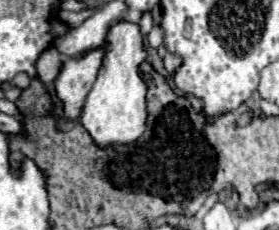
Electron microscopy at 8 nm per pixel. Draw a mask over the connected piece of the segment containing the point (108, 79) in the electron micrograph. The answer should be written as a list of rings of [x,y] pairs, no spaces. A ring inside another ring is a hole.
[[[115,22],[109,28],[107,38],[107,56],[103,58],[103,66],[99,70],[97,82],[89,96],[85,98],[81,124],[93,136],[99,146],[107,144],[129,144],[135,142],[145,130],[145,92],[147,86],[141,80],[137,66],[145,60],[143,36],[139,34],[139,26],[131,22]]]

